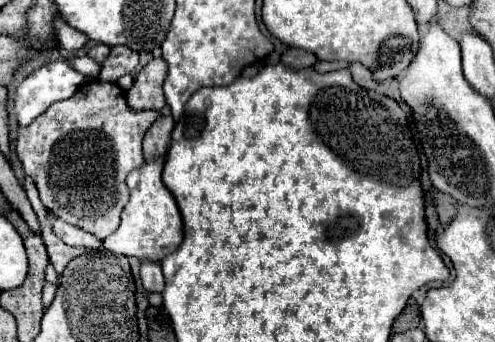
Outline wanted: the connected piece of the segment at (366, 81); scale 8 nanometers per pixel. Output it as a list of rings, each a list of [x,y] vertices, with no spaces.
[[[351,63],[349,71],[351,71],[353,81],[355,81],[357,85],[361,85],[361,87],[365,87],[365,89],[377,89],[377,87],[379,87],[379,81],[373,79],[371,69],[367,69],[367,67],[359,65],[359,63]]]

